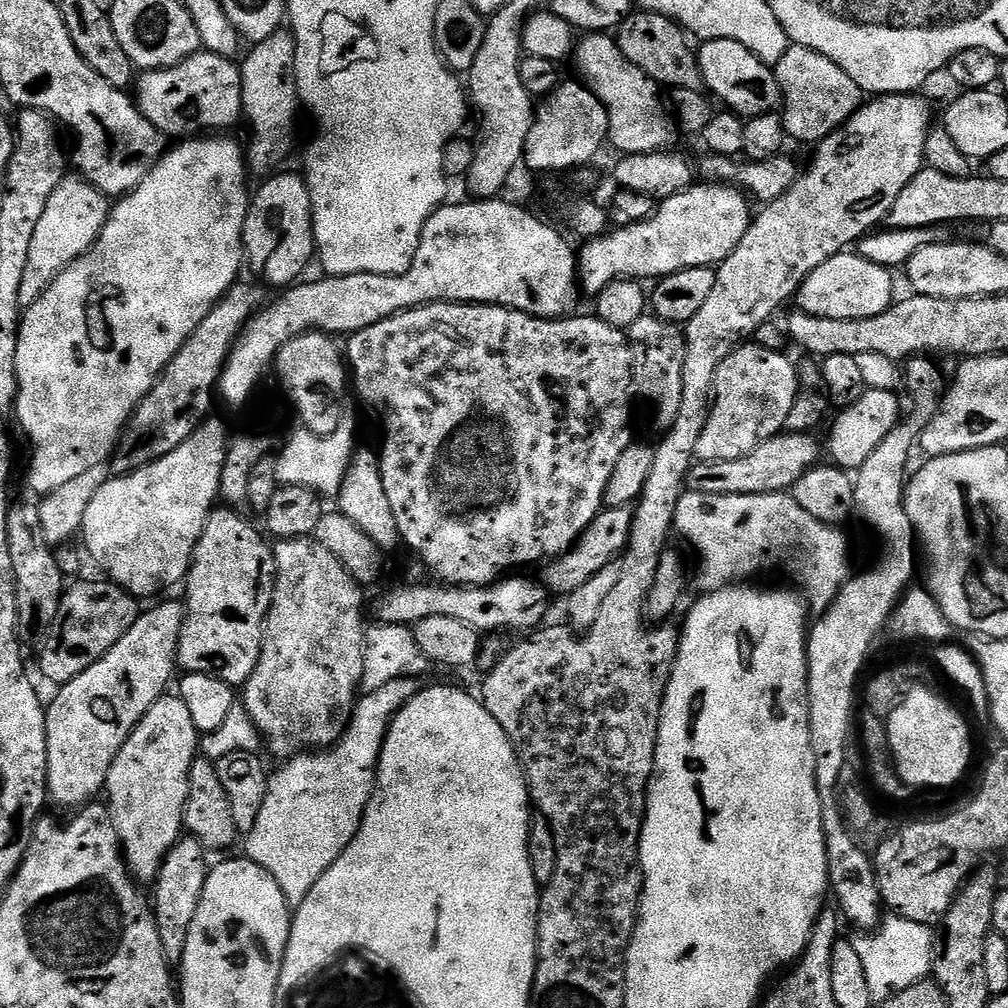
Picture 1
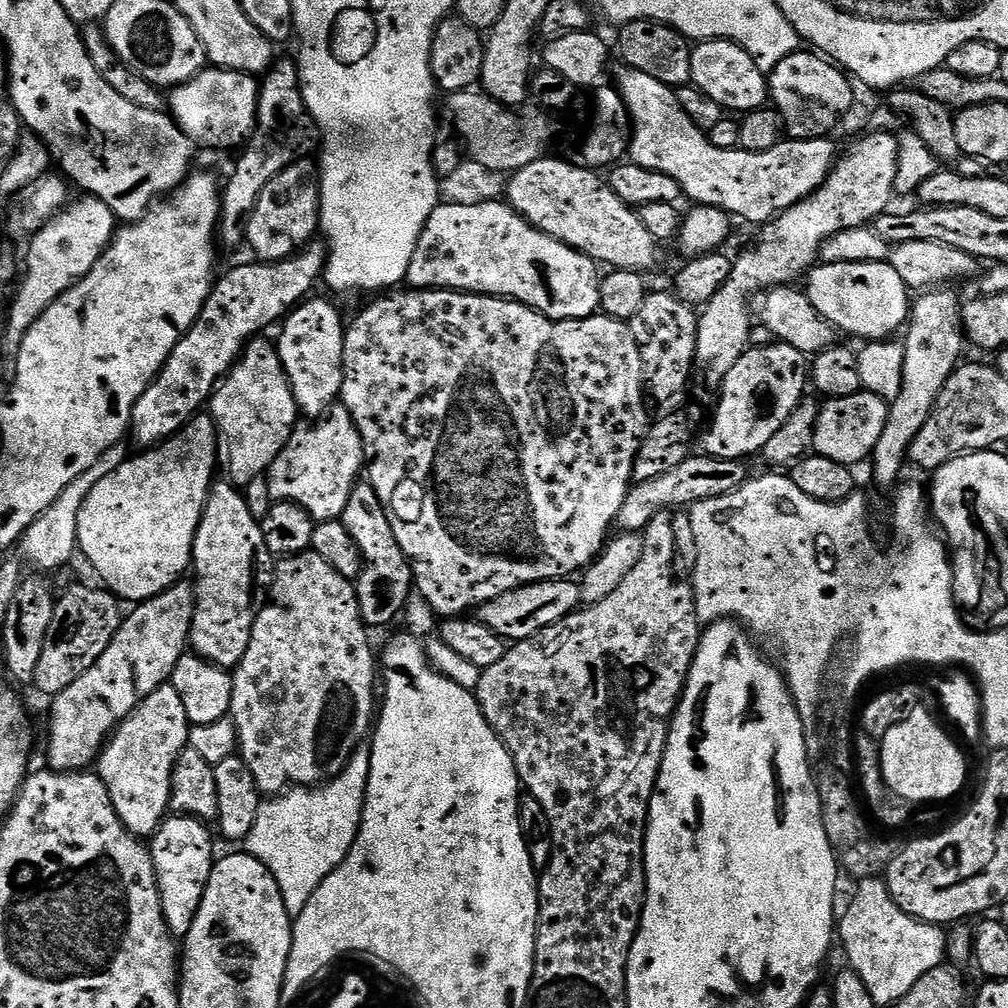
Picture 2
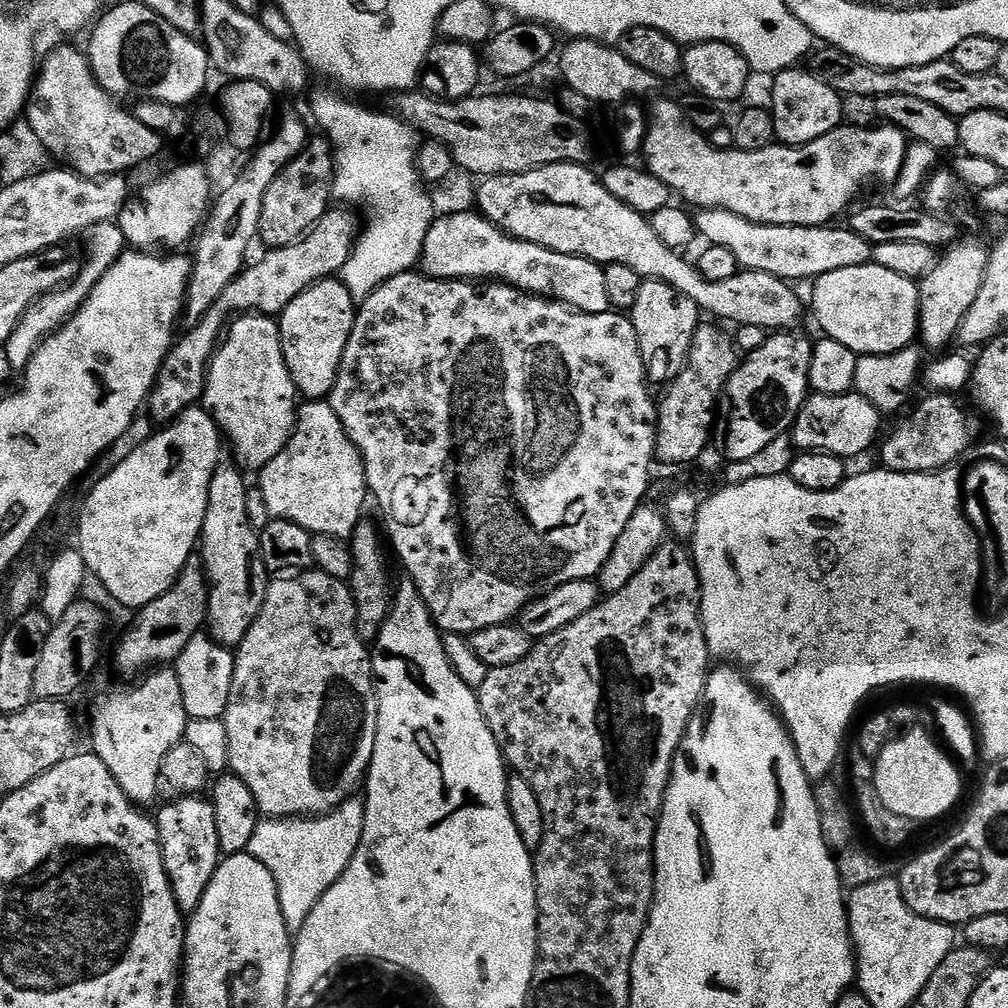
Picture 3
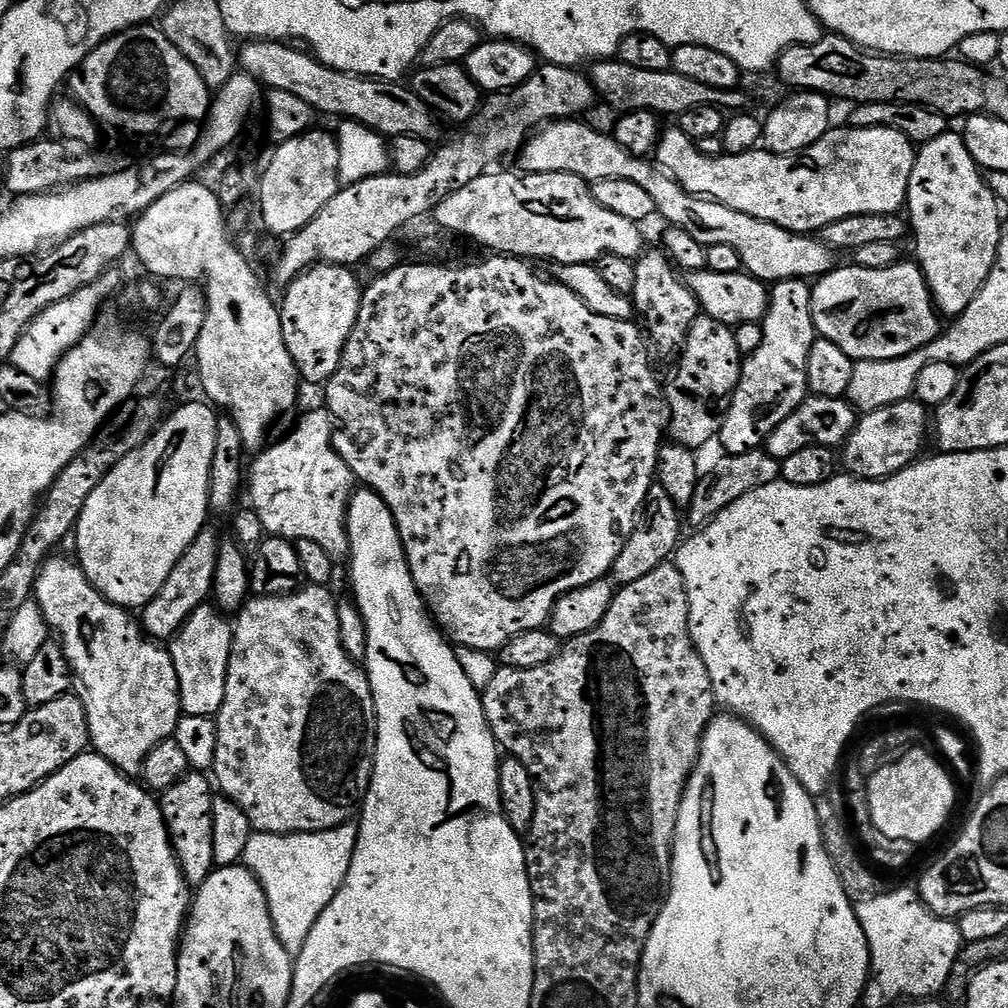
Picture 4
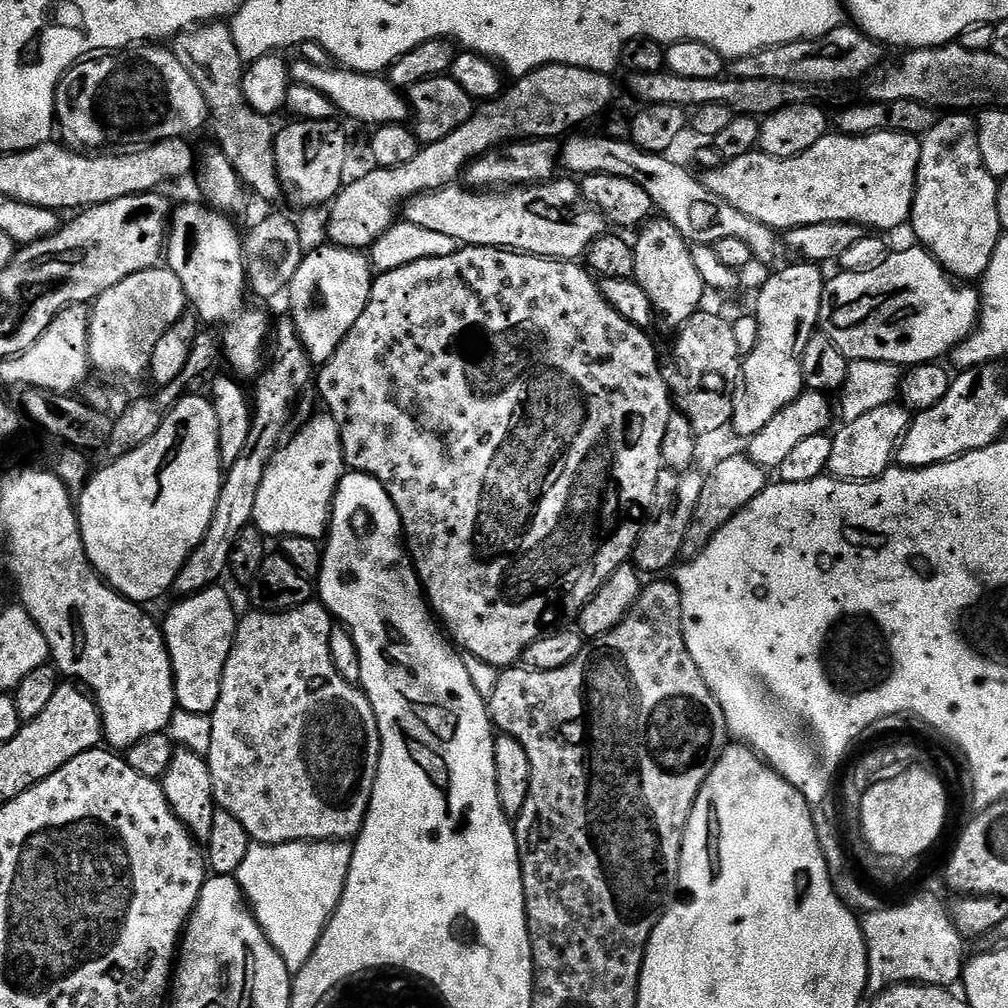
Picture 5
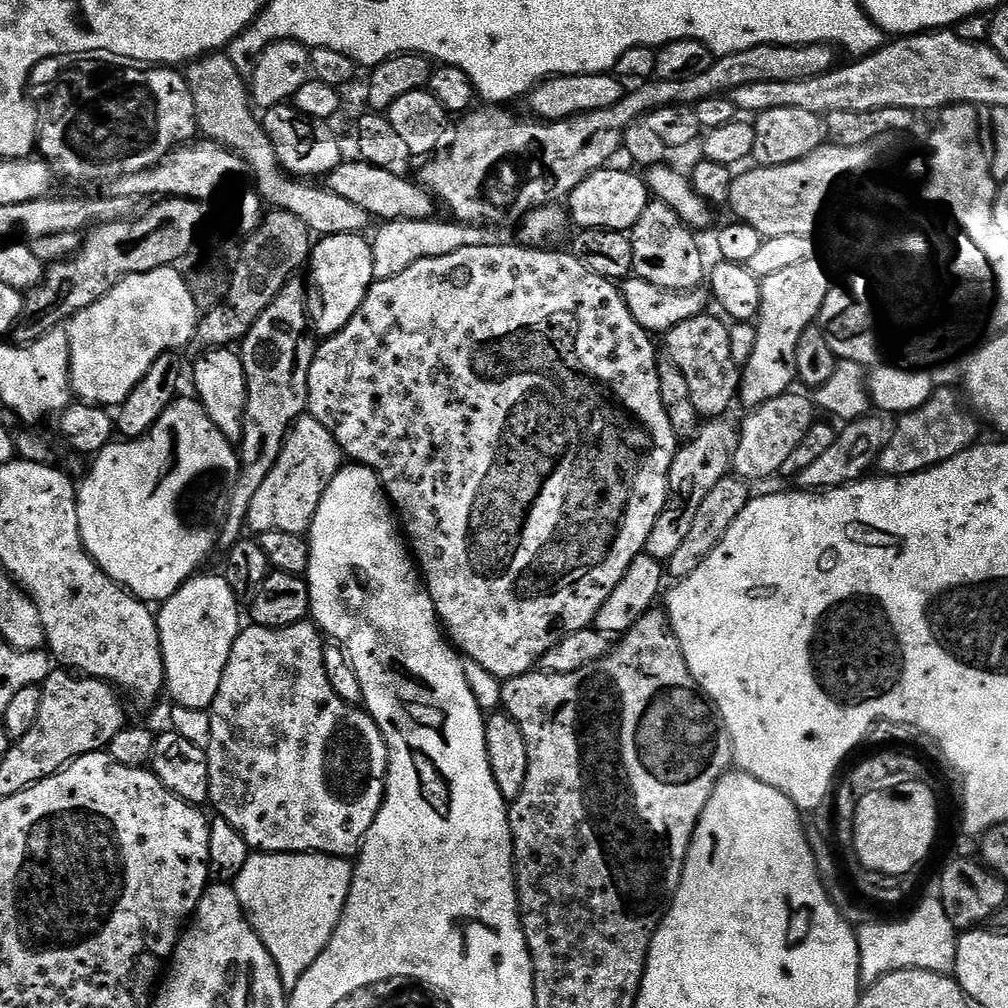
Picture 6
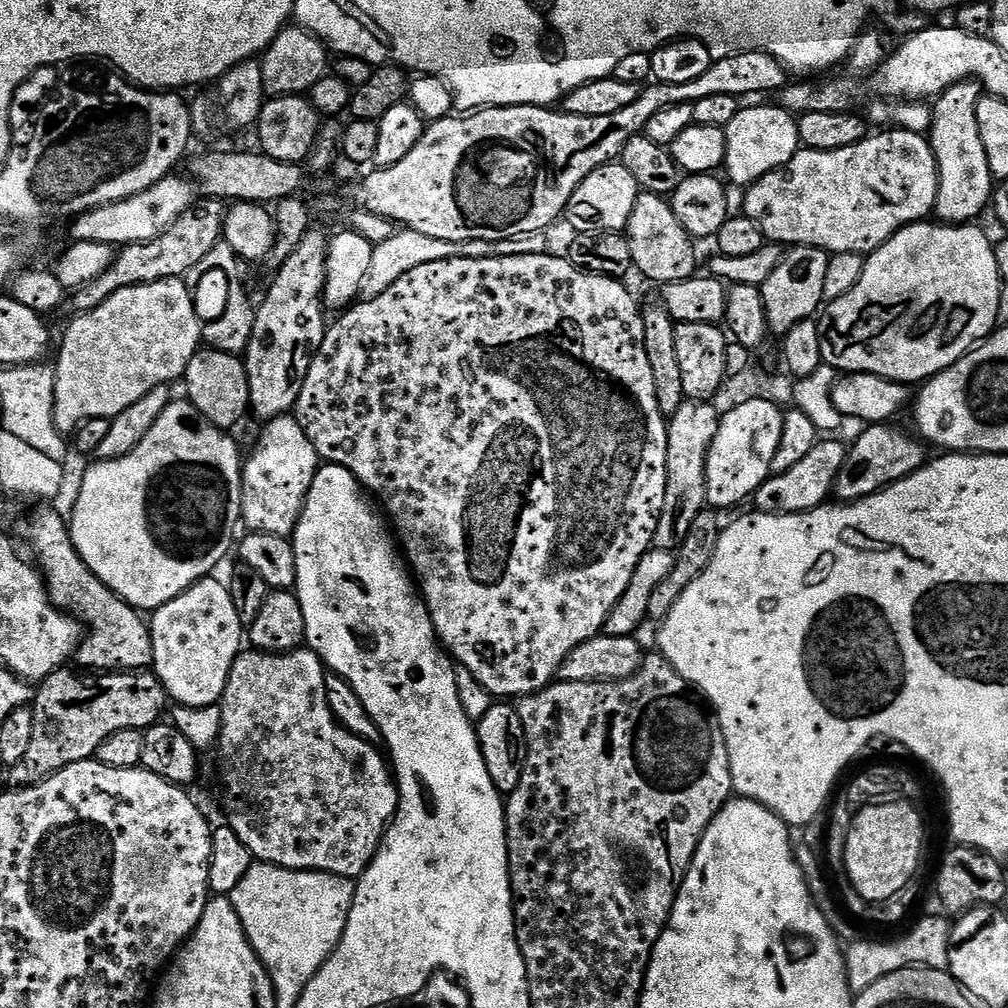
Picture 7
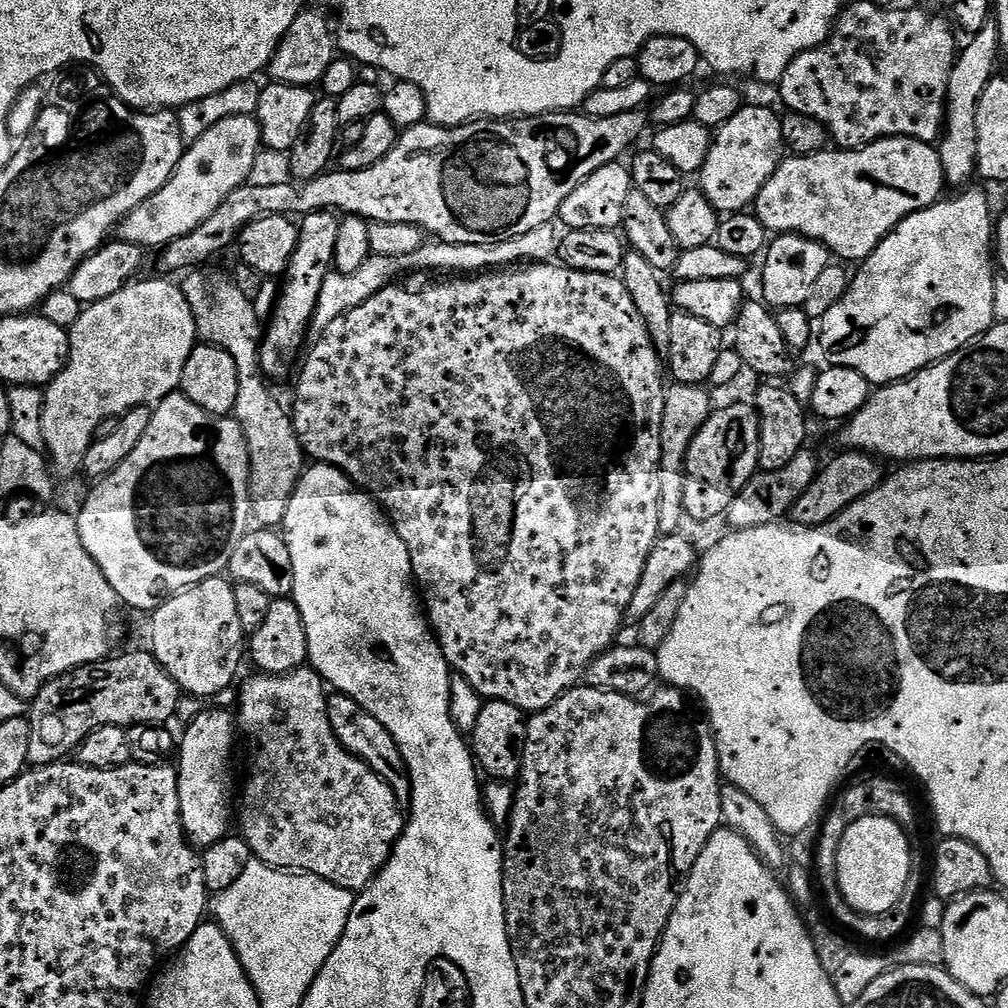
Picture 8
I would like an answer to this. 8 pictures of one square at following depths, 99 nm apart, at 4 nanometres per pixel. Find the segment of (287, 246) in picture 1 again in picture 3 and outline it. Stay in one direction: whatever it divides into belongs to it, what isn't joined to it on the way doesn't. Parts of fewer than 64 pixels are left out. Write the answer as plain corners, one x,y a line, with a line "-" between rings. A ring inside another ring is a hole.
319,138
309,139
304,149
297,154
291,162
284,167
282,174
270,182
270,190
266,190
266,198
262,198
262,218
260,219
259,243
265,249
284,248
292,244
295,240
307,233
309,228
315,228
316,223
324,217
325,212
329,211
332,195
332,178
334,175
334,153
332,145
327,139

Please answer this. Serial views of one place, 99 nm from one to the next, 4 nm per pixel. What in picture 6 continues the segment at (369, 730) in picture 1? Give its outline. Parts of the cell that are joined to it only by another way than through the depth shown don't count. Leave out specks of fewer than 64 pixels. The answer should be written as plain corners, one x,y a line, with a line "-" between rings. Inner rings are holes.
256,852
249,855
246,866
242,866
242,874
238,874
238,878
234,881
238,902
244,907
245,916
252,923
252,929
258,934
260,941
266,946
270,958
274,958
285,989
290,990
294,986
298,986
298,978
302,978
302,974
306,974
306,970
310,970
310,966
314,966
318,954
322,954
322,950
326,950
326,946
344,913
346,898
350,894
350,886
352,885
352,869
353,865
345,857
323,856
317,852

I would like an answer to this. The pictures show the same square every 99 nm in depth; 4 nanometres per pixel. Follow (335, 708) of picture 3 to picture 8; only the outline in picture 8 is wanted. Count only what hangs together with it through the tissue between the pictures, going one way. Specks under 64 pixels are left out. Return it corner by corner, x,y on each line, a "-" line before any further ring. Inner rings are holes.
305,666
281,676
255,675
240,692
238,728
243,739
245,736
256,749
248,768
249,780
244,784
239,835
250,846
253,857
271,868
317,876
359,893
384,869
397,838
404,833
406,816
400,800
366,762
352,756
338,742
328,717
326,681
315,668

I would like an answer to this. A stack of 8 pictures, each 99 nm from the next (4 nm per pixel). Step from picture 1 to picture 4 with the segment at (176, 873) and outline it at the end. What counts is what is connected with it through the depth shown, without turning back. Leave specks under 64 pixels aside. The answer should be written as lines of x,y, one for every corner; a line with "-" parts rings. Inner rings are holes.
189,771
174,786
170,786
159,797
160,812
172,839
172,849
180,863
184,880
190,886
199,886
216,868
214,862
214,818
212,817
212,797
214,784
203,772

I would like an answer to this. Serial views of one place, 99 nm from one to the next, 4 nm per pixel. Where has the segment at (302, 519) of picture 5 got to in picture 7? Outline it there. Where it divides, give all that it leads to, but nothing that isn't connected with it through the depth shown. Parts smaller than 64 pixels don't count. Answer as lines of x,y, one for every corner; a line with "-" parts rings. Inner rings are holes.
295,415
275,416
263,428
264,433
261,434
252,457
243,461
244,485
240,519
248,532
291,537
298,526
308,491
322,461

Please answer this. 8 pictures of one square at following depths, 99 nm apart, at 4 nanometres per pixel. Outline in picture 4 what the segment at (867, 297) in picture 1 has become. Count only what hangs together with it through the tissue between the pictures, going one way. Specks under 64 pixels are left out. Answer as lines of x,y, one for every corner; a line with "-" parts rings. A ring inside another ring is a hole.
897,262
888,268
837,266
819,277
811,285
817,333
838,345
854,362
902,358
941,335
942,320
919,264
904,263

